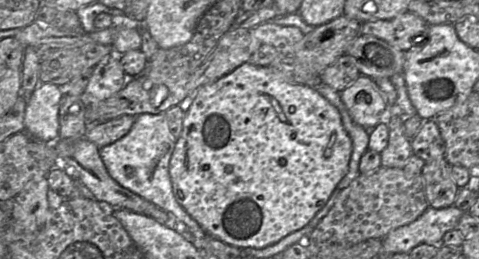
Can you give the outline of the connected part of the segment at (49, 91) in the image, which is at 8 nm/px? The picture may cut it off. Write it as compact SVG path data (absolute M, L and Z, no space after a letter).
M40 82L27 100L24 126L31 137L54 143L59 135L59 107L62 89L51 83Z

